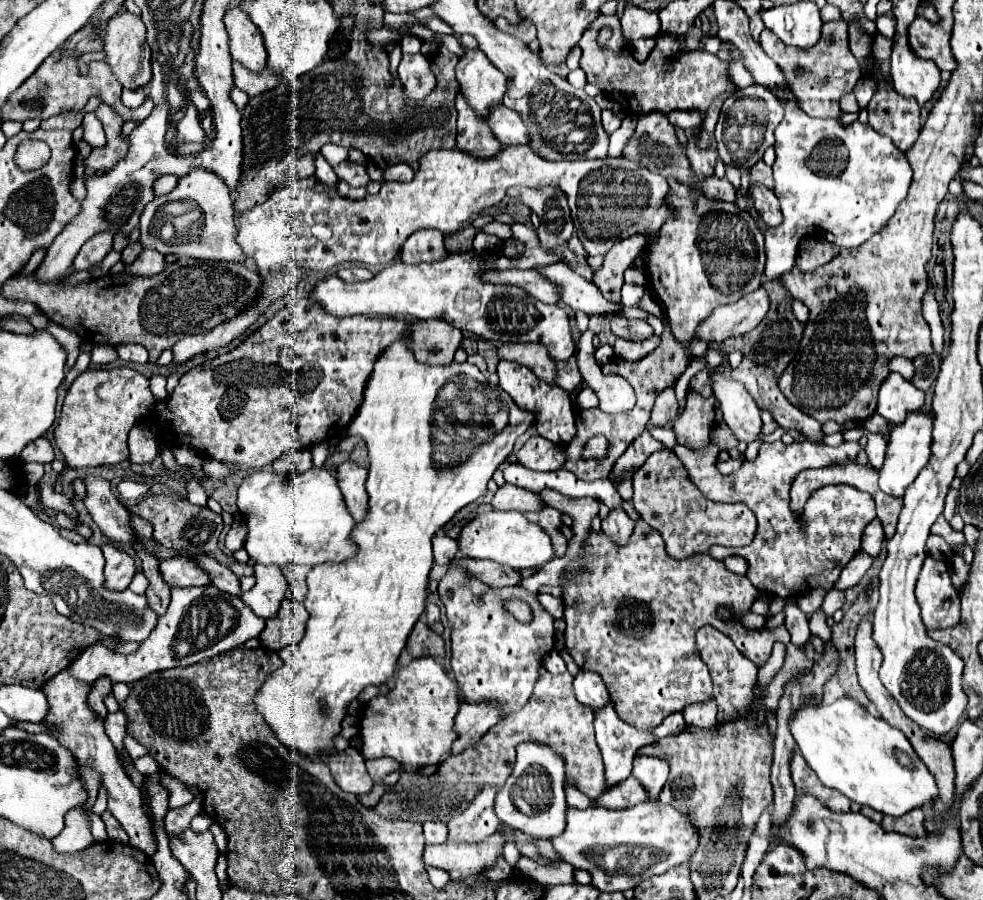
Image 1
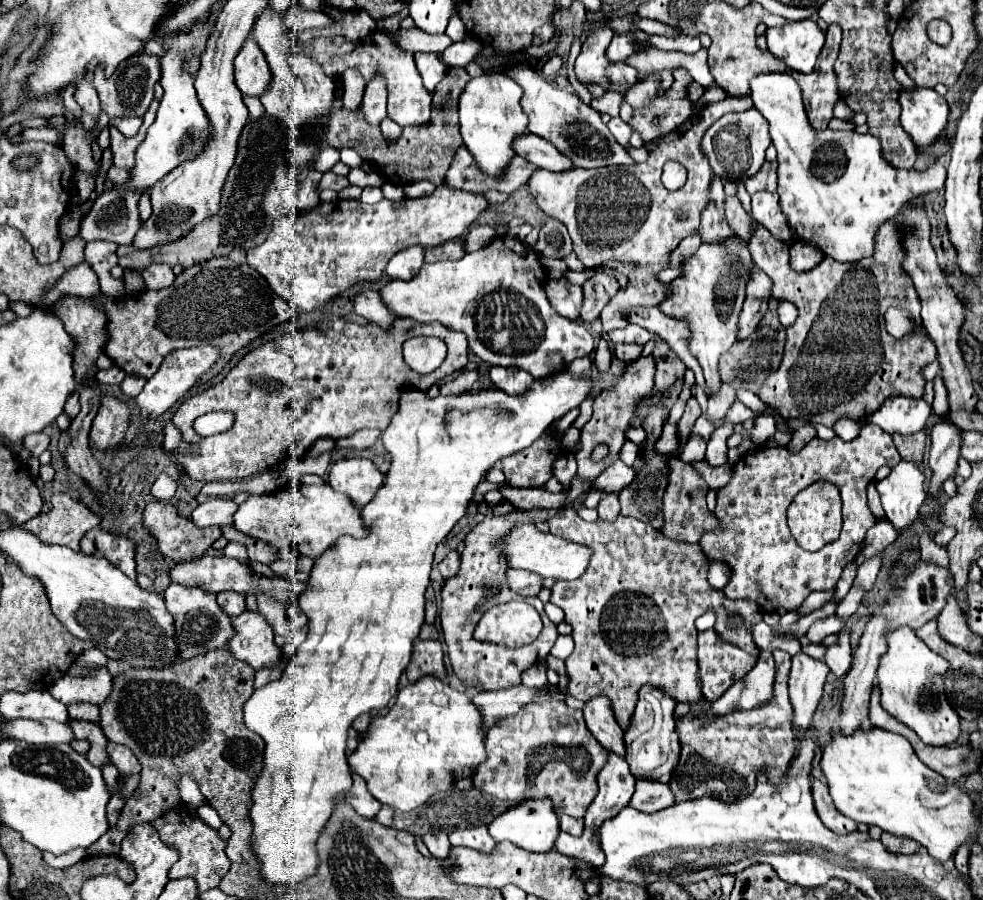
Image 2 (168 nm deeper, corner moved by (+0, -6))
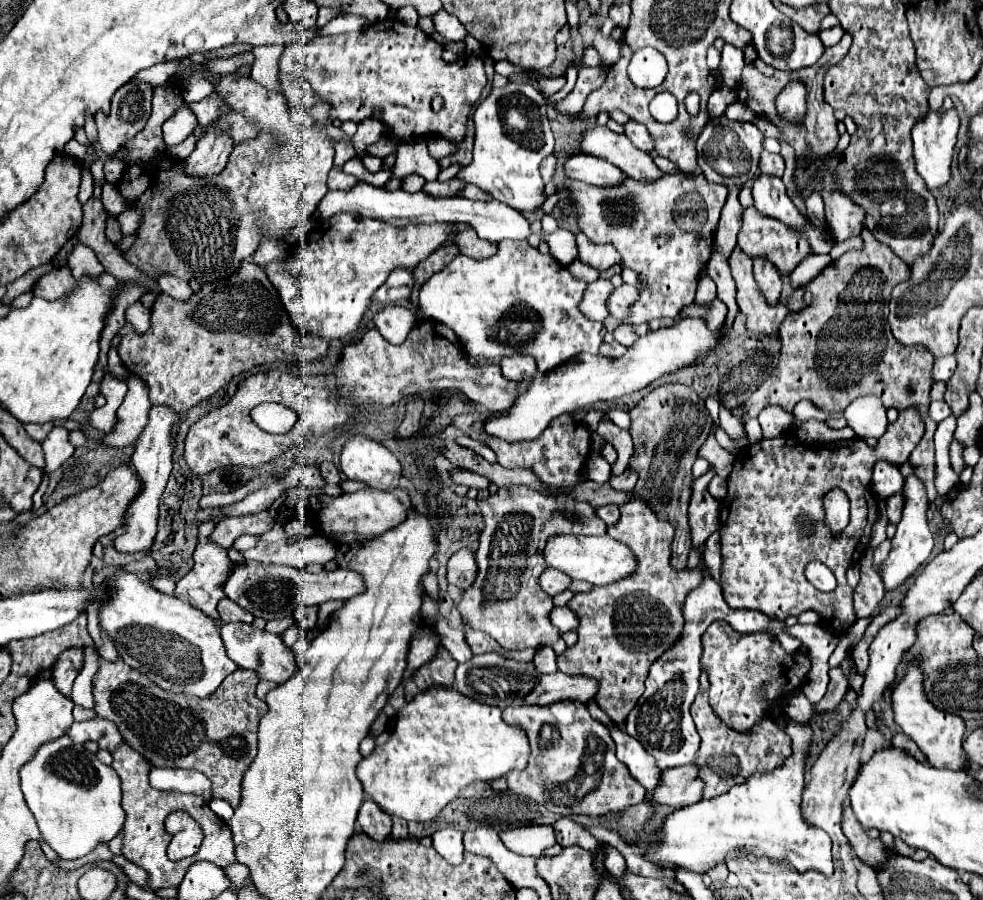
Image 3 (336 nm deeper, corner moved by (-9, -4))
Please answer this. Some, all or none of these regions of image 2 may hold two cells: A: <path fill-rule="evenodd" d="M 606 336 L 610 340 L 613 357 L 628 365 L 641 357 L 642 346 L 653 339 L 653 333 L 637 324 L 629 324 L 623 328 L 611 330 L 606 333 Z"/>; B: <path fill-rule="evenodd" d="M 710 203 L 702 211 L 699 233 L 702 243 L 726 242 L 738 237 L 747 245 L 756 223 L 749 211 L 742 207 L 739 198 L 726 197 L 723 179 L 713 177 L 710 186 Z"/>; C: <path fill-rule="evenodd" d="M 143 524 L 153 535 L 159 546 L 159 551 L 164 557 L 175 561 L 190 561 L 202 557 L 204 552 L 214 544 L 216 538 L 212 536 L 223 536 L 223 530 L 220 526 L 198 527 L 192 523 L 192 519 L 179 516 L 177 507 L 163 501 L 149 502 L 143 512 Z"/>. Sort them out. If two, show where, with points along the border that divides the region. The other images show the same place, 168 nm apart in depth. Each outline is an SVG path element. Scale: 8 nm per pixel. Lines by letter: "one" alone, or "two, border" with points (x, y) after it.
A: two, border (610, 344), (613, 342), (624, 342), (642, 345)
B: two, border (726, 197), (724, 201), (724, 214), (735, 236)
C: one

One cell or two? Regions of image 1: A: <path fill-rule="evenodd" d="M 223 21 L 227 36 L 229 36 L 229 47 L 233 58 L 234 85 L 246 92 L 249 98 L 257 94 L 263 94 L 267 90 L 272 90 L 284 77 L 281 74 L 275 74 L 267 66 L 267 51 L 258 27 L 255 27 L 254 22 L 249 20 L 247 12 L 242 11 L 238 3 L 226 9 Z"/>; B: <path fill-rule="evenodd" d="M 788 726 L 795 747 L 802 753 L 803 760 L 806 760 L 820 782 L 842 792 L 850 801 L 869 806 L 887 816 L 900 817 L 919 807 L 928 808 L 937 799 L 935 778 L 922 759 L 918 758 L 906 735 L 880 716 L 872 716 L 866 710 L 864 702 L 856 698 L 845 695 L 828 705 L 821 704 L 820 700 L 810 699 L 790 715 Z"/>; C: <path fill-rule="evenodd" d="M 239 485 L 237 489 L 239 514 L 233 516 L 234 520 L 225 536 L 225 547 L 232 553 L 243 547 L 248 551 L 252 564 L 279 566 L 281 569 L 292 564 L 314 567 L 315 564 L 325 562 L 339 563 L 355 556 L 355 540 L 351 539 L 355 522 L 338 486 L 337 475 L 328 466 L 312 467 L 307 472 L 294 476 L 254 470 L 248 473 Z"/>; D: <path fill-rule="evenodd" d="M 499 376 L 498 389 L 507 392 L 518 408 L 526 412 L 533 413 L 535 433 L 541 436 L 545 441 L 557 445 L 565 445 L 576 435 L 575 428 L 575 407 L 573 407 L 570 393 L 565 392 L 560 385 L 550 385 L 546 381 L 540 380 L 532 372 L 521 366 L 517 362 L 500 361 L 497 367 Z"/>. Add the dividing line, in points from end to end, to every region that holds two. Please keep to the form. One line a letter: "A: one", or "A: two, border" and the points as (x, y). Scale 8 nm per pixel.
A: two, border (233, 61), (236, 60), (254, 71), (260, 71), (266, 64)
B: one
C: two, border (240, 513), (246, 526), (246, 537), (243, 547)
D: one

